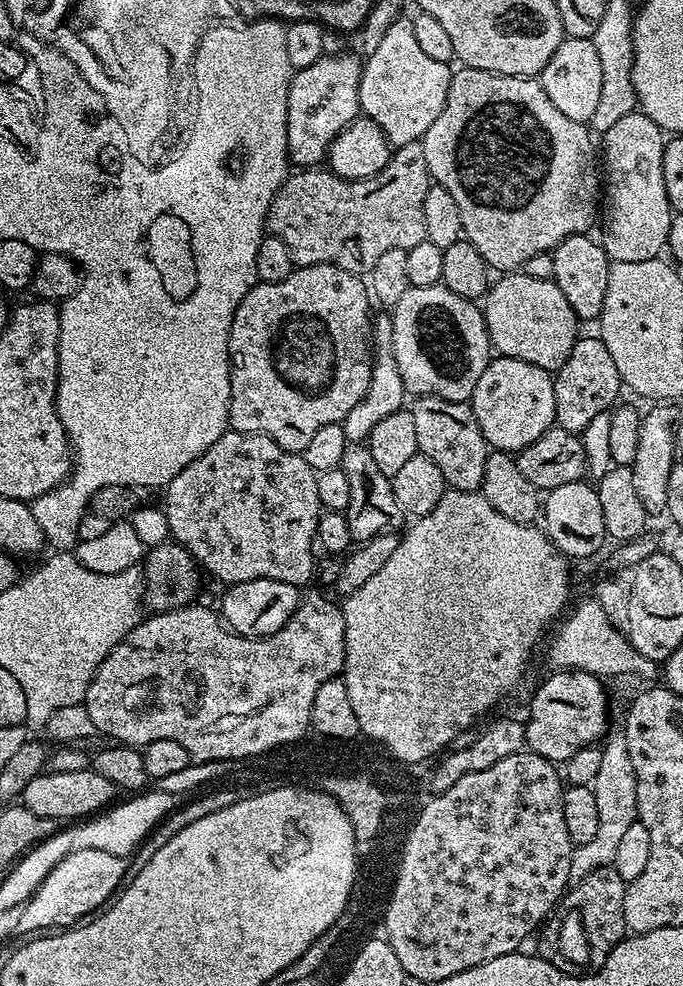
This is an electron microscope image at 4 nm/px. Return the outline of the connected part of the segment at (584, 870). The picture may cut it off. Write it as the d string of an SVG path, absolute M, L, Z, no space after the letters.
M612 730L607 733L601 747L602 762L599 763L597 778L590 785L594 798L598 798L598 834L585 844L573 847L570 858L572 880L579 882L583 876L594 870L611 865L614 850L632 824L637 823L636 775L634 762L630 762L630 750L626 746L623 731Z

